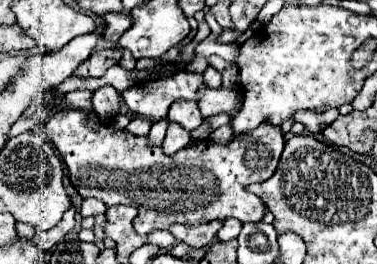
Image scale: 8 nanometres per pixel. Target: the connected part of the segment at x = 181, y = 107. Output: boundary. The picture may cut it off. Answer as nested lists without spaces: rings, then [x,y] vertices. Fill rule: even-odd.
[[[182,99],[170,107],[168,119],[180,123],[186,131],[194,131],[202,123],[202,115],[196,101],[182,101]]]

